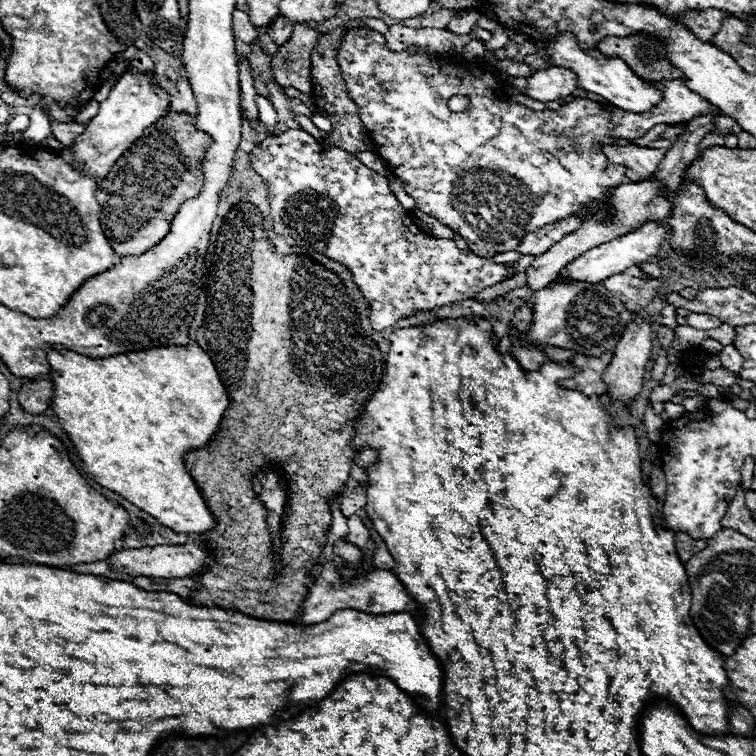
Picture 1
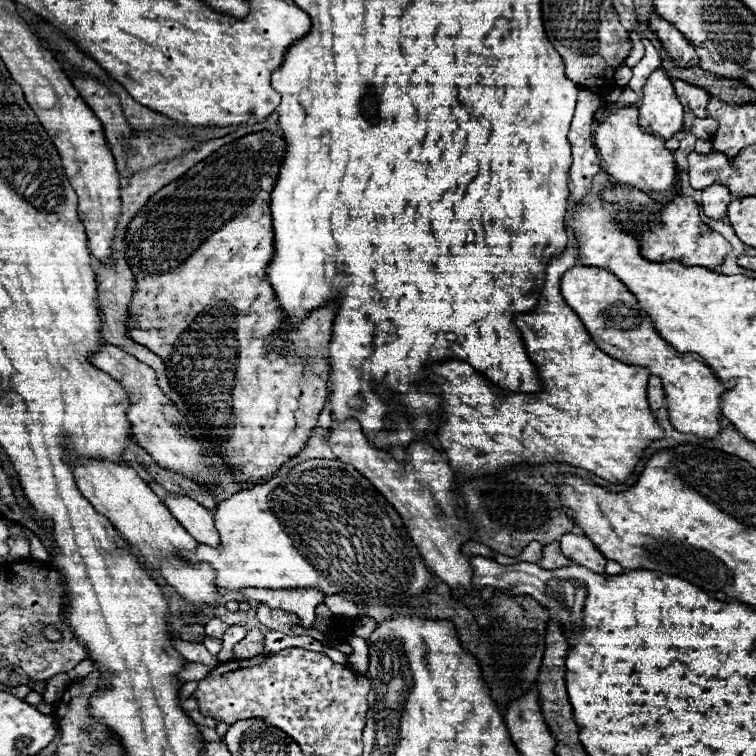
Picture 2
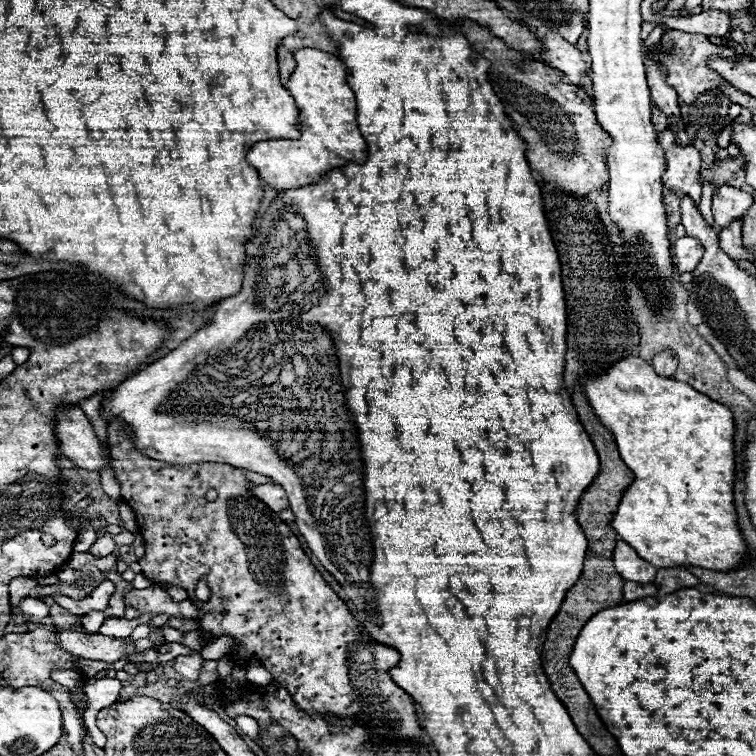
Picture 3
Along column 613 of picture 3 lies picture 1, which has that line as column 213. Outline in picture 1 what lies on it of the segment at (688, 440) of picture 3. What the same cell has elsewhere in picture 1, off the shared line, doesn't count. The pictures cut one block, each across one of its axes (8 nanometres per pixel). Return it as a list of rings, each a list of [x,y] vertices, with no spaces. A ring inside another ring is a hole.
[[[156,346],[140,352],[126,352],[108,358],[88,358],[70,350],[46,348],[54,398],[50,410],[72,440],[82,468],[94,482],[118,492],[140,510],[156,516],[174,532],[202,534],[216,526],[204,498],[184,466],[188,448],[204,446],[218,430],[224,410],[230,404],[228,392],[210,356],[198,346]]]

